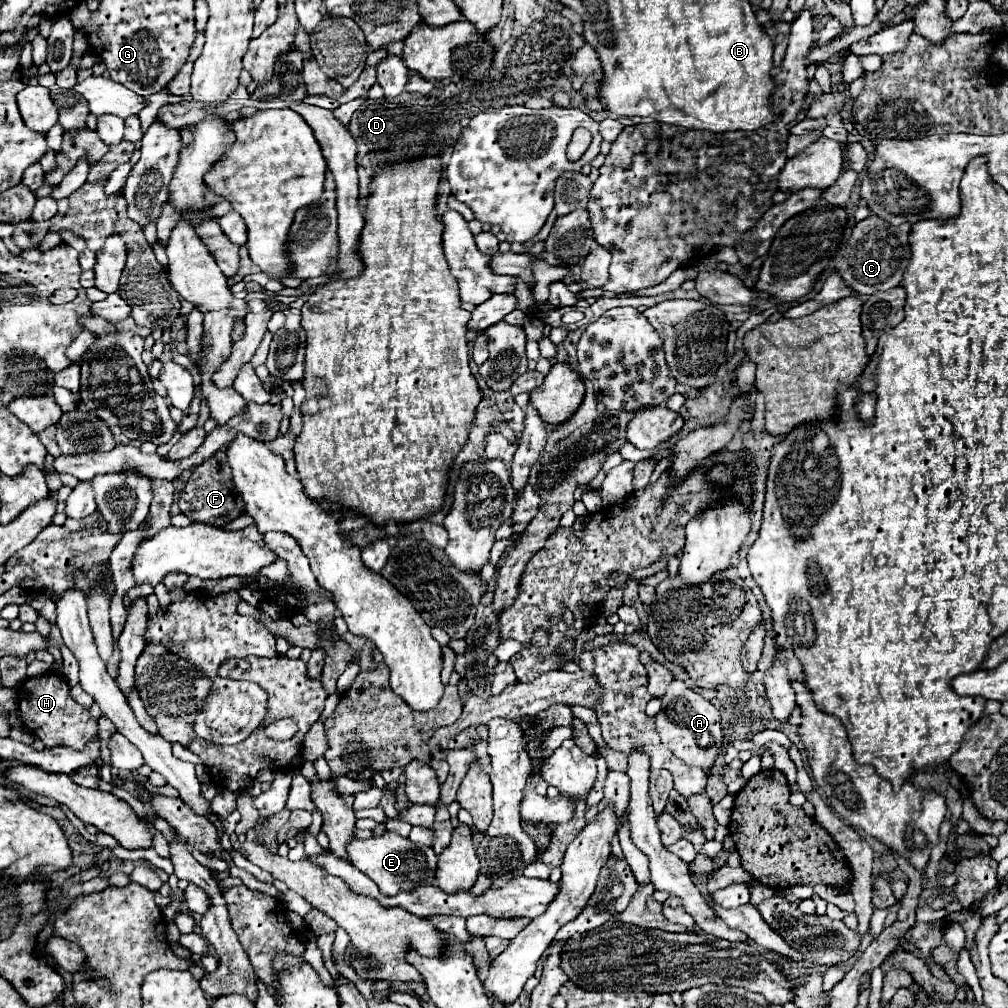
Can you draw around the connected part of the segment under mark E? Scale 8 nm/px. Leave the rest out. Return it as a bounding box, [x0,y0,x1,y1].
[346,832,436,896]

